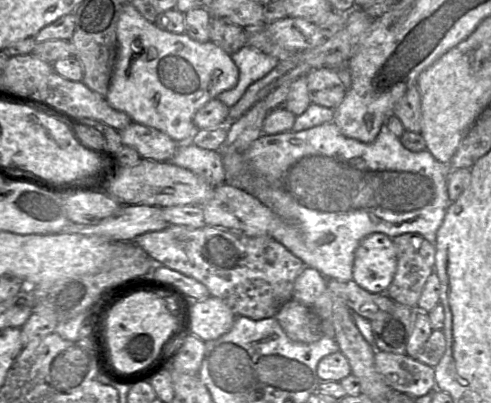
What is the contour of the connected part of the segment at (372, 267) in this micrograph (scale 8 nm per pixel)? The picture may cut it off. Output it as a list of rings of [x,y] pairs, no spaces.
[[[372,233],[358,245],[354,254],[352,279],[370,293],[385,293],[396,270],[396,249],[393,240]]]

